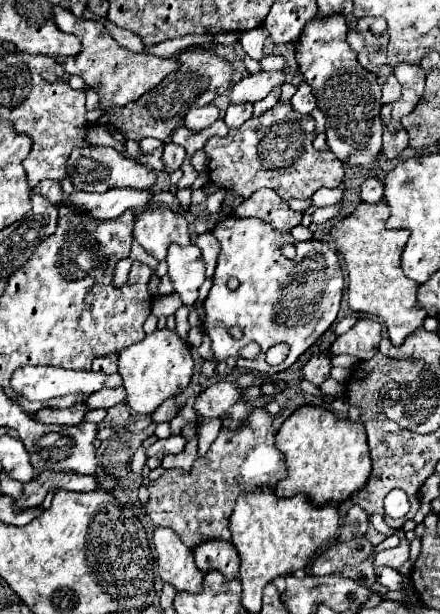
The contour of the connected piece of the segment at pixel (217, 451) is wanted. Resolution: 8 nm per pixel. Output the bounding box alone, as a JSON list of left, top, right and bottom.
[145,409,285,549]

